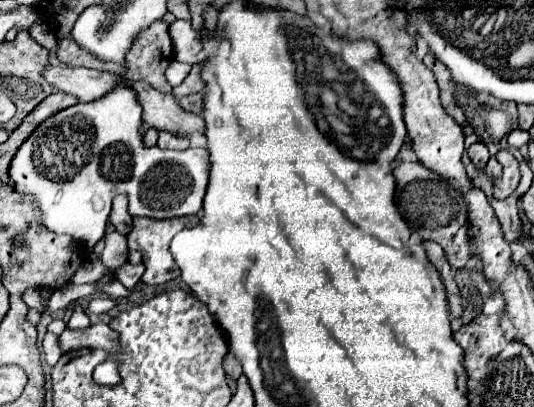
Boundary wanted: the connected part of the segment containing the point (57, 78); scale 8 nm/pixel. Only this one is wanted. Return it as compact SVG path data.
M48 65L44 69L44 79L56 89L78 97L78 101L94 101L108 93L112 85L120 79L114 73L88 69L88 67L64 67Z

